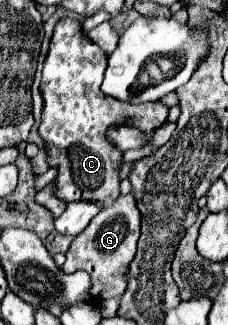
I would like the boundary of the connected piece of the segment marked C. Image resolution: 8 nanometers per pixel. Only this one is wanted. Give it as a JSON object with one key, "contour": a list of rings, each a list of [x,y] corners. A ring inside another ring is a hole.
{"contour":[[[61,18],[55,26],[49,54],[43,68],[41,94],[45,100],[43,120],[39,134],[47,144],[49,164],[59,168],[57,196],[65,202],[77,200],[99,200],[107,196],[119,196],[119,168],[121,150],[105,140],[109,126],[135,124],[143,132],[151,132],[161,126],[167,118],[169,108],[161,102],[147,104],[123,104],[101,92],[101,76],[107,66],[107,54],[91,42],[83,32],[81,24],[73,18]]]}

